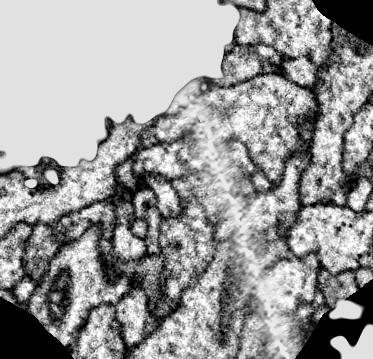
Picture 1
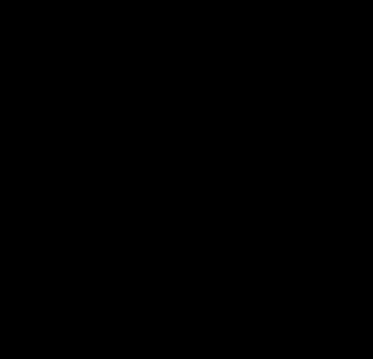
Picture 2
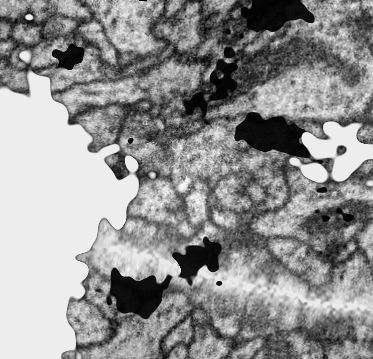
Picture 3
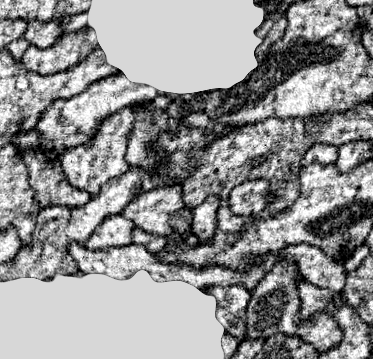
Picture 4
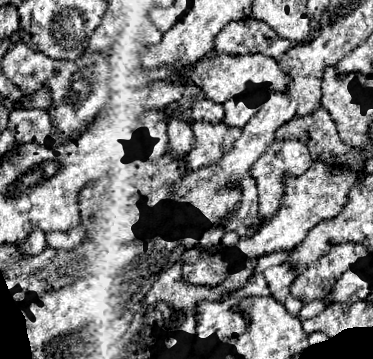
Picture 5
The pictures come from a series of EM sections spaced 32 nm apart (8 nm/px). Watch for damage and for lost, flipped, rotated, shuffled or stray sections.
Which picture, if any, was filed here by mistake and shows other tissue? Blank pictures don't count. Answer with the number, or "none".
none

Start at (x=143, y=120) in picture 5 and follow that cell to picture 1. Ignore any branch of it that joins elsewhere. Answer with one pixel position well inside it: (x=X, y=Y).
(x=167, y=204)

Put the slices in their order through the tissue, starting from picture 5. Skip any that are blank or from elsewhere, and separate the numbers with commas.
5, 4, 3, 1

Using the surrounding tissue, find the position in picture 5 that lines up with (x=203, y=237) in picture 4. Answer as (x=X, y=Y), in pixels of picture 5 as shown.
(x=155, y=120)

